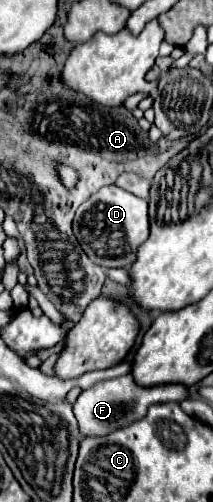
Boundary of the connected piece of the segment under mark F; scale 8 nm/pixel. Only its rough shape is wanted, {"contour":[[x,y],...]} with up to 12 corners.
{"contour":[[127,376],[97,382],[75,400],[83,436],[181,402],[181,384],[143,388]]}

